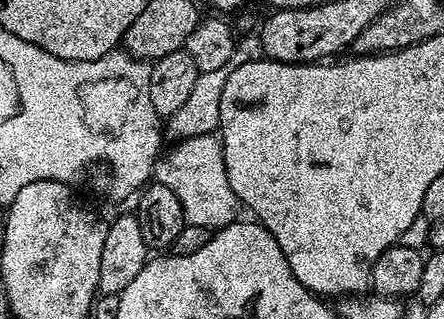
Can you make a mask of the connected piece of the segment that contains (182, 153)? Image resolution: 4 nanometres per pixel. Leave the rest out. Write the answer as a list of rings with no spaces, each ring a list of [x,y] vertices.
[[[205,134],[175,144],[169,152],[160,155],[153,176],[156,183],[167,186],[180,199],[184,221],[208,230],[218,230],[234,223],[241,205],[239,196],[229,184],[222,143],[214,135]]]

